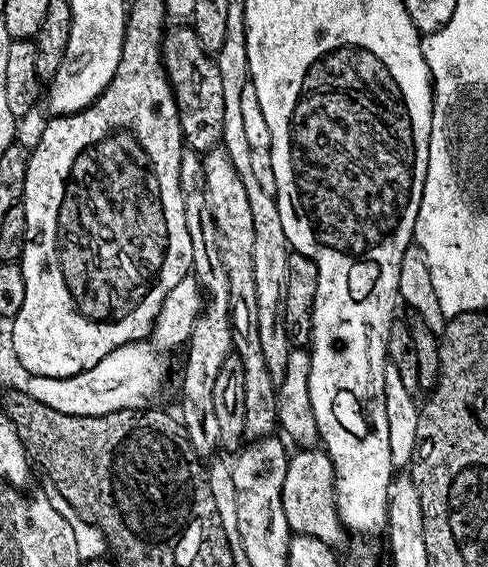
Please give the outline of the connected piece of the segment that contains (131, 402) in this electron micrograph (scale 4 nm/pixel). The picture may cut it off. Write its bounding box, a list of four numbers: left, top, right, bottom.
[25,342,167,415]

